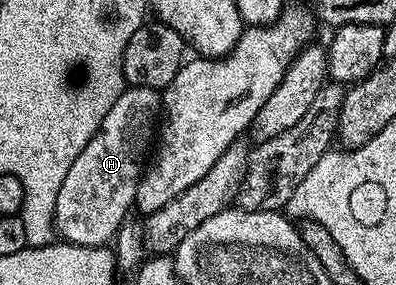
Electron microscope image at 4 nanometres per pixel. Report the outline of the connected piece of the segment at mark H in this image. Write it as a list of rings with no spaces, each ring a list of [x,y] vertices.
[[[129,86],[111,104],[103,124],[91,136],[87,148],[75,156],[75,164],[67,168],[67,176],[59,184],[53,225],[64,241],[79,246],[104,246],[114,241],[117,229],[126,225],[129,209],[134,209],[137,185],[146,169],[162,114],[162,95],[142,86]]]

